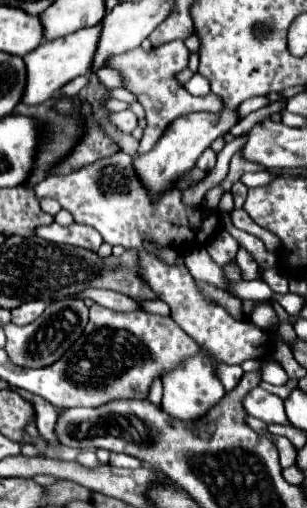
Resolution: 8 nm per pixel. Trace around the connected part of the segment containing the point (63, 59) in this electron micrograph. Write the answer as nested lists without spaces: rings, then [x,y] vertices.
[[[101,24],[77,30],[65,38],[45,40],[33,52],[25,54],[23,60],[27,64],[27,86],[25,86],[23,102],[25,104],[41,104],[41,102],[53,98],[73,78],[91,74],[89,66],[93,66],[93,54],[97,50],[97,34],[101,34]]]

